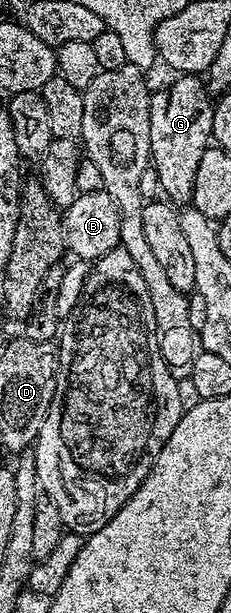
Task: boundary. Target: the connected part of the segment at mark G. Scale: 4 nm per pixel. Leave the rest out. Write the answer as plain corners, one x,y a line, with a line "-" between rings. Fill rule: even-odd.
179,75
174,78
168,89
152,92
149,107
150,142
152,144
151,165
154,166
159,180
159,189
172,202
190,202
191,193
197,179
197,167
201,155
212,144
213,127
212,94
199,75
-
204,85
204,86
203,86
-
208,93
208,94
207,94

